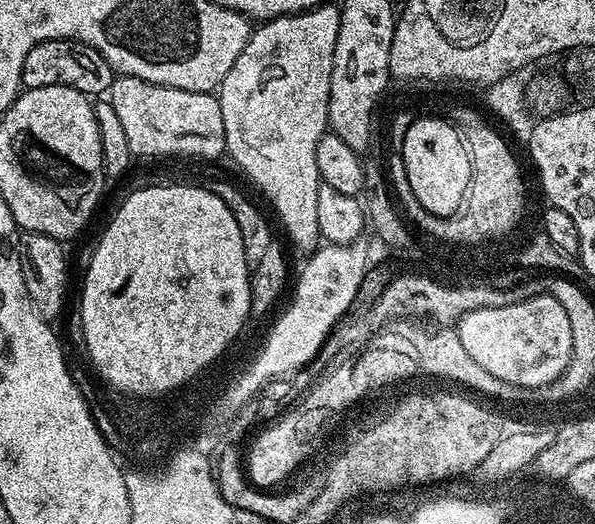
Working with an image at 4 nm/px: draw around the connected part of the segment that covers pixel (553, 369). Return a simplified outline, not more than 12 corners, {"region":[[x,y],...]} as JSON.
{"region":[[547,293],[458,320],[466,353],[521,389],[572,360],[570,317]]}

